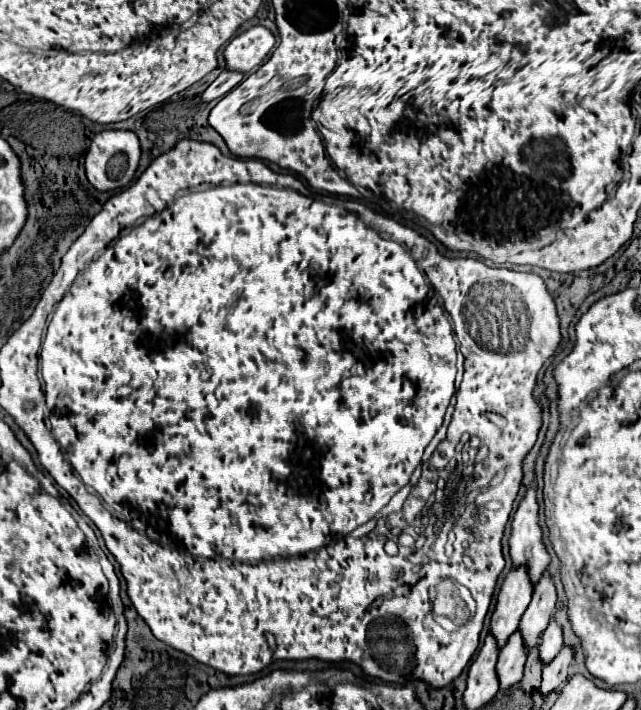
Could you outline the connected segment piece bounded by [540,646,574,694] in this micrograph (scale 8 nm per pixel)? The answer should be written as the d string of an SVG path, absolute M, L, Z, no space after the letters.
M564 646L560 650L560 654L552 662L548 662L544 666L542 686L540 686L542 694L550 694L552 690L556 690L568 678L566 670L568 670L568 666L570 666L572 660L574 660L574 646Z

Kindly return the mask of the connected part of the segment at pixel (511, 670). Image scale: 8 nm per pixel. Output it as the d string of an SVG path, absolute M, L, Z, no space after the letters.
M516 630L514 634L510 634L506 646L500 650L500 662L496 664L500 674L500 688L514 686L522 680L526 658L528 658L528 646L520 630Z

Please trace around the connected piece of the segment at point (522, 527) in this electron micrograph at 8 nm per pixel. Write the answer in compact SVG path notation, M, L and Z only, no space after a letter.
M532 484L512 520L512 536L510 536L510 556L514 564L526 564L530 568L532 584L544 568L550 564L550 554L542 540L542 526L538 524L538 500L536 486Z

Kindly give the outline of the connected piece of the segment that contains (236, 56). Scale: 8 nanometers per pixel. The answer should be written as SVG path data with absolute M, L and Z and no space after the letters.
M250 26L242 34L238 34L224 50L226 58L226 68L230 70L240 70L244 74L252 72L256 66L262 64L262 60L268 56L270 48L274 46L276 38L274 34L262 26Z

